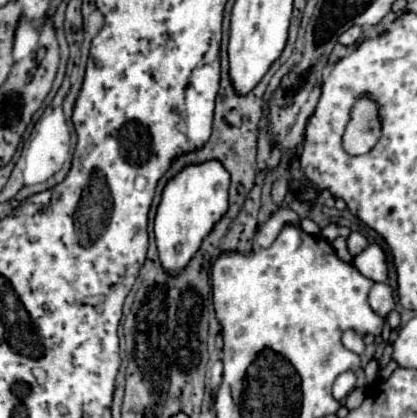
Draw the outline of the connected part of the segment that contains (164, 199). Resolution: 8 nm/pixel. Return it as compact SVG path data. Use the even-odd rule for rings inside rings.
M217 159L187 165L167 181L155 215L155 241L159 259L167 271L181 271L199 249L203 237L209 235L213 225L227 211L229 183L229 173L223 163L217 163Z

